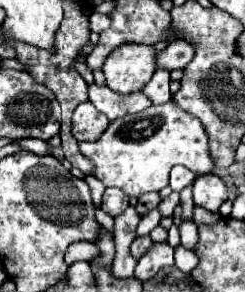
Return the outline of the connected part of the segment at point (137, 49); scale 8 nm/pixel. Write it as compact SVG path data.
M121 44L105 60L105 82L119 94L141 90L153 76L157 50L147 44Z

